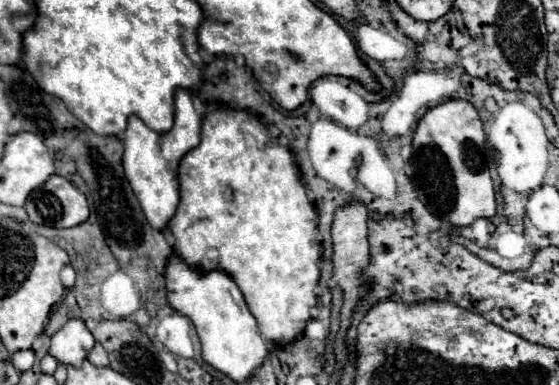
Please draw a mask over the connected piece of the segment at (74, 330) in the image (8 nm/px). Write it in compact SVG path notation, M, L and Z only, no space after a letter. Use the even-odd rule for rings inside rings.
M69 319L61 331L57 331L51 339L49 353L61 365L81 367L87 353L93 349L95 339L85 327L83 319Z

